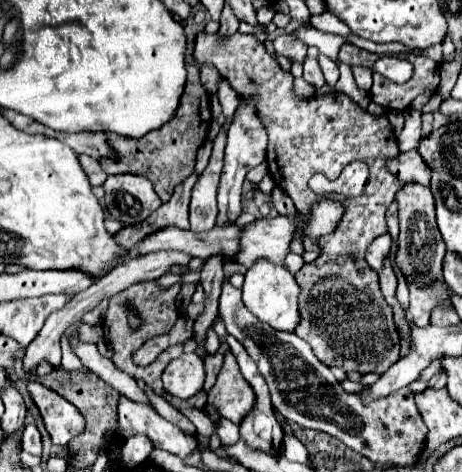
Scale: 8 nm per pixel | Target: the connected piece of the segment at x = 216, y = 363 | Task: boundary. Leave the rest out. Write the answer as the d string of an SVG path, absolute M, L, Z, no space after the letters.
M221 341L221 347L219 347L219 351L215 353L215 355L205 355L205 371L207 371L207 379L205 379L205 385L203 385L203 391L209 391L209 387L215 383L215 377L217 377L217 373L219 373L219 369L221 369L221 353L225 353L225 349L229 349L227 347L227 343L225 341Z

